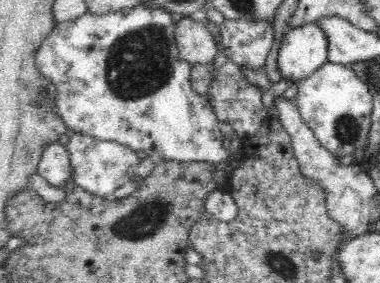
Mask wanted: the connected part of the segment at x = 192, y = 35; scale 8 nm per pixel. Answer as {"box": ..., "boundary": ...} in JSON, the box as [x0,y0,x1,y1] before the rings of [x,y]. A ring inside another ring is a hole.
{"box":[175,16,221,65],"boundary":[[[191,16],[177,18],[175,40],[180,58],[192,65],[214,62],[221,49],[204,22]]]}

